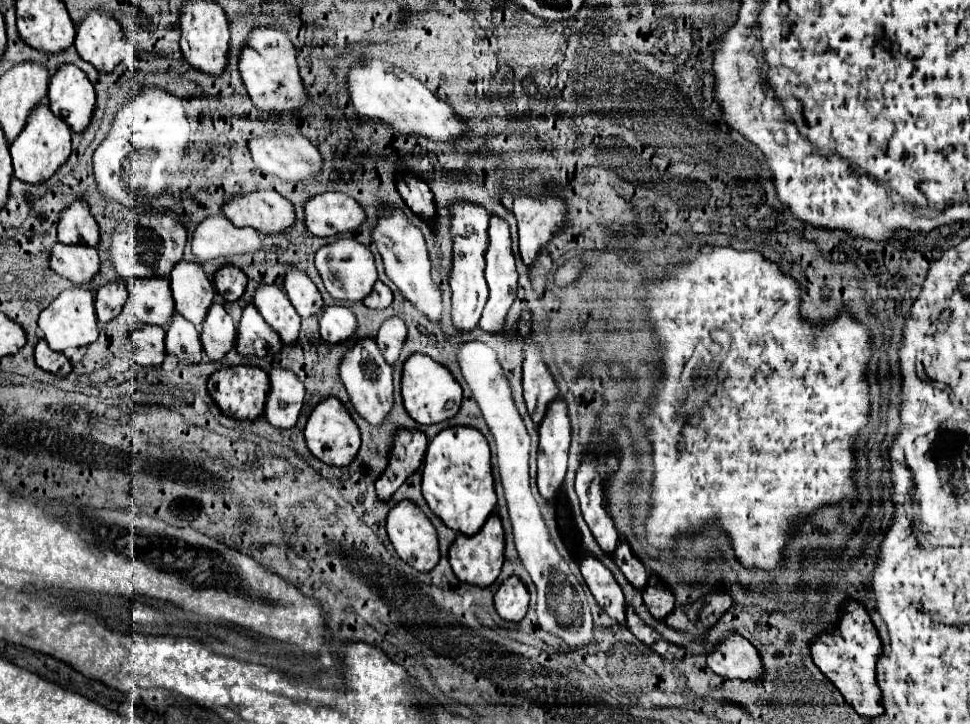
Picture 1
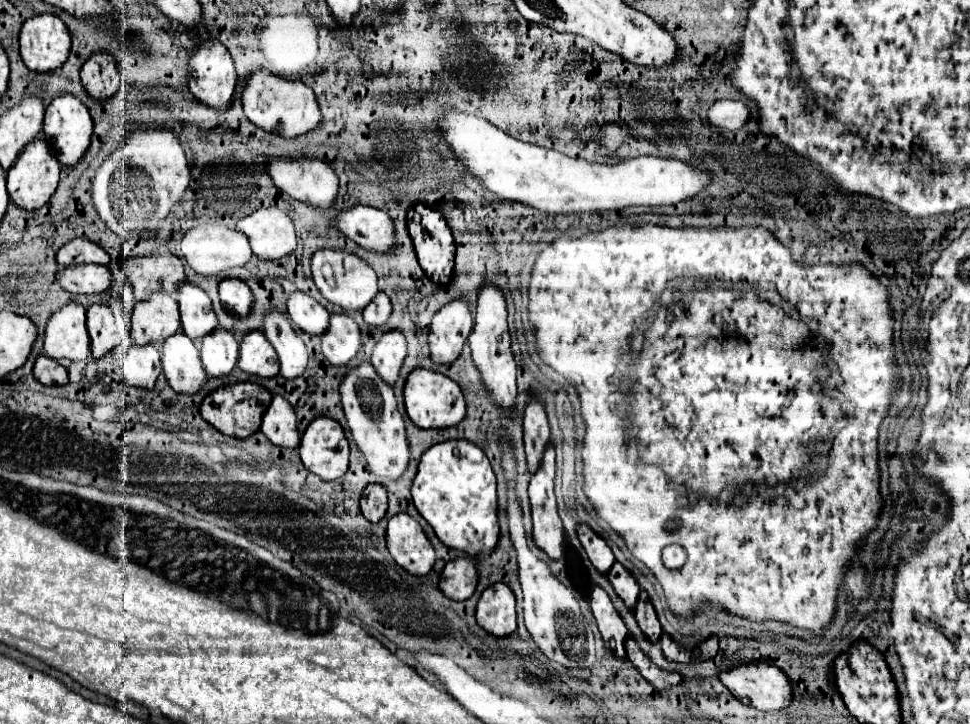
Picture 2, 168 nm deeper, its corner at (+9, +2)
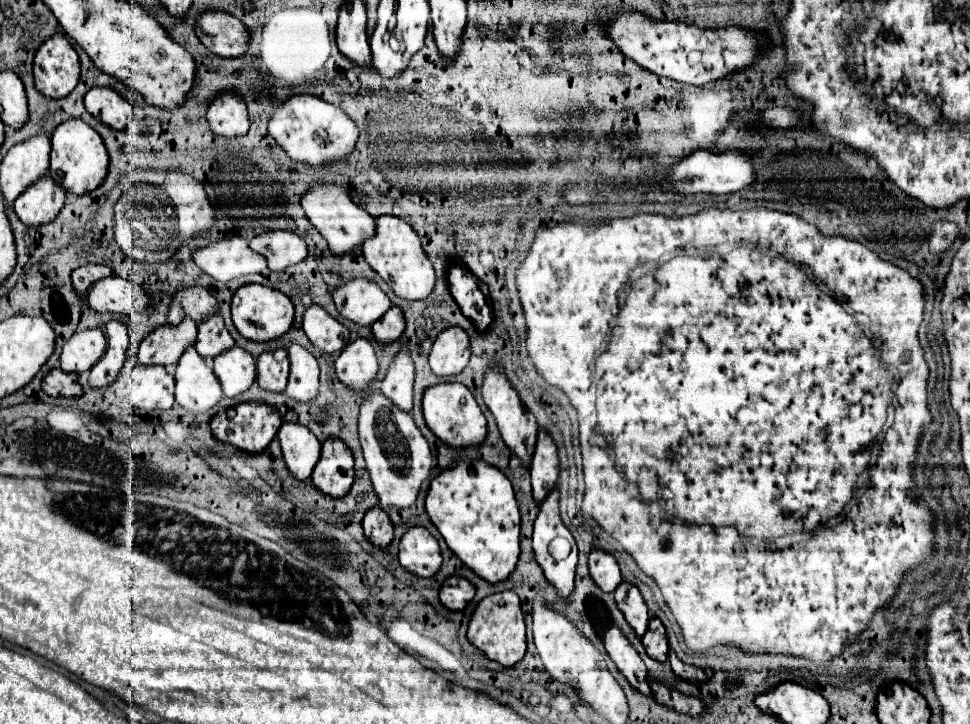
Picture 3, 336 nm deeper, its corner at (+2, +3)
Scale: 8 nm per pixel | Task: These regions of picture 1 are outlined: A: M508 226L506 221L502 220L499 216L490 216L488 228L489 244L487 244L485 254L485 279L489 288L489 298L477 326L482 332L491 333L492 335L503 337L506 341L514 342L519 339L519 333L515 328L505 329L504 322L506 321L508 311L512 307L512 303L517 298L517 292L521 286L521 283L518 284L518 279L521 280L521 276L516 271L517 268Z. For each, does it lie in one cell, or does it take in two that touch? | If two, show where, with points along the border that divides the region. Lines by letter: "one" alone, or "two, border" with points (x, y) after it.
A: one

